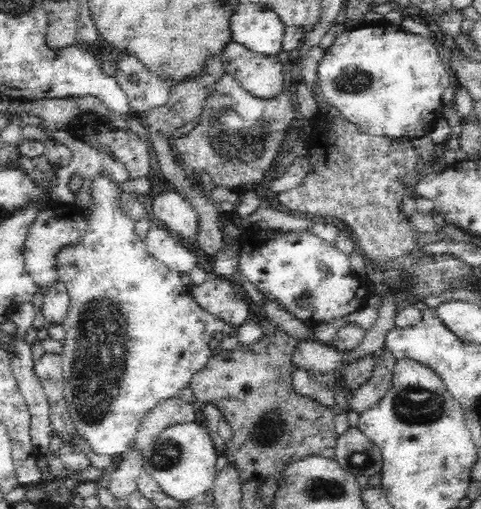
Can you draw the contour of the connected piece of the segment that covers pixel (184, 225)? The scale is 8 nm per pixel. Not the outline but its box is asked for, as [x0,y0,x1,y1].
[151,189,197,243]

